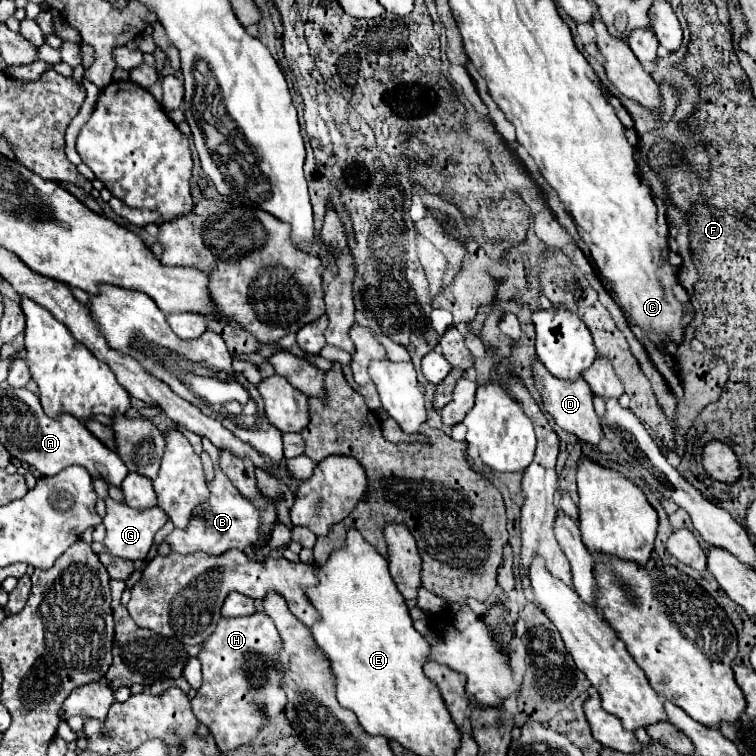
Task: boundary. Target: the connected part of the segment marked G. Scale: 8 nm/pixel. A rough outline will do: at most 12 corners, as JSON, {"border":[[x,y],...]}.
{"border":[[106,500],[106,552],[148,556],[168,522],[162,508],[132,510]]}

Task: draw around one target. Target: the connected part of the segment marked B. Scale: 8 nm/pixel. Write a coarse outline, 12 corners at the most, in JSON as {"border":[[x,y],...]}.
{"border":[[216,470],[188,530],[166,542],[180,554],[244,550],[260,510]]}

